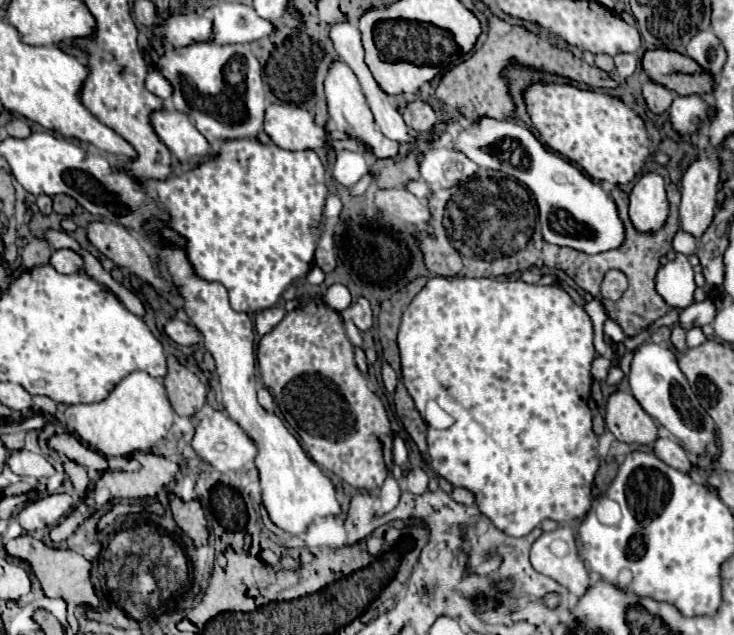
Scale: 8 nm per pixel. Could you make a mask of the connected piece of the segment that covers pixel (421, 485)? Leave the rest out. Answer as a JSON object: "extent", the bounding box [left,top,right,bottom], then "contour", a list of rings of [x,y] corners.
{"extent":[406,468,428,494],"contour":[[[412,468],[406,474],[406,490],[412,494],[424,494],[428,488],[428,476],[422,468]]]}

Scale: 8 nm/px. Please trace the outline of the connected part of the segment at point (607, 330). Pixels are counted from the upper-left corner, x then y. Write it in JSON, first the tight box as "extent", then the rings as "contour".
{"extent":[604,320,626,344],"contour":[[[606,320],[604,322],[604,334],[608,336],[608,340],[610,342],[614,342],[614,344],[618,344],[618,342],[622,342],[626,336],[624,336],[624,332],[622,332],[622,328],[614,322],[614,320]]]}

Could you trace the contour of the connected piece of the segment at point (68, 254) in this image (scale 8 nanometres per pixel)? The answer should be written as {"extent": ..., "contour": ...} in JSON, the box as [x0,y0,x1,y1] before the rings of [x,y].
{"extent":[50,250,84,274],"contour":[[[54,250],[50,264],[60,274],[74,274],[74,272],[80,272],[84,266],[82,258],[74,250]]]}

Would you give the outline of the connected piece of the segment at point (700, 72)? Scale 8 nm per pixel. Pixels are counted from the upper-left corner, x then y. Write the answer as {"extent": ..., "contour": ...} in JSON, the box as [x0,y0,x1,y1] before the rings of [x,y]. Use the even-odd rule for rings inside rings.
{"extent":[642,50,714,96],"contour":[[[648,50],[642,66],[650,80],[664,84],[680,96],[710,94],[714,90],[714,76],[706,72],[696,60],[674,50]]]}

